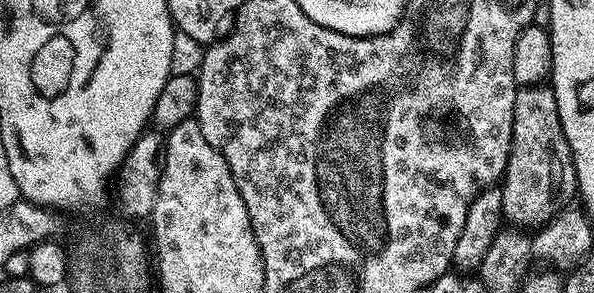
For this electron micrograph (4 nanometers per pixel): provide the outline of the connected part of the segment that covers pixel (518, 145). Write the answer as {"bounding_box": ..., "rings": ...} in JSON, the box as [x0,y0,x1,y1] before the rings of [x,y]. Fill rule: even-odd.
{"bounding_box":[500,86,576,229],"rings":[[[519,86],[512,117],[510,156],[500,186],[505,222],[518,229],[545,227],[564,210],[566,199],[575,198],[576,169],[568,149],[568,137],[564,137],[564,125],[560,125],[558,102],[549,86]]]}

